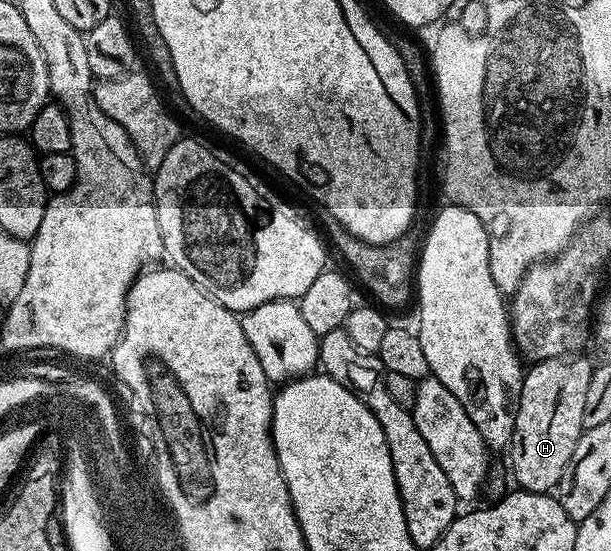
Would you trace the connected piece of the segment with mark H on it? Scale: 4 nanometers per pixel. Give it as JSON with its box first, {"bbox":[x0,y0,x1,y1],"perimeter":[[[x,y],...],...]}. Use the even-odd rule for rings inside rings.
{"bbox":[510,354,593,494],"perimeter":[[[580,354],[547,358],[527,367],[510,443],[512,474],[516,477],[515,485],[519,489],[529,490],[535,494],[547,494],[555,491],[562,480],[562,472],[566,472],[566,464],[570,464],[570,456],[574,456],[574,448],[585,432],[582,412],[586,412],[586,391],[590,389],[593,369],[593,363],[588,363]]]}

